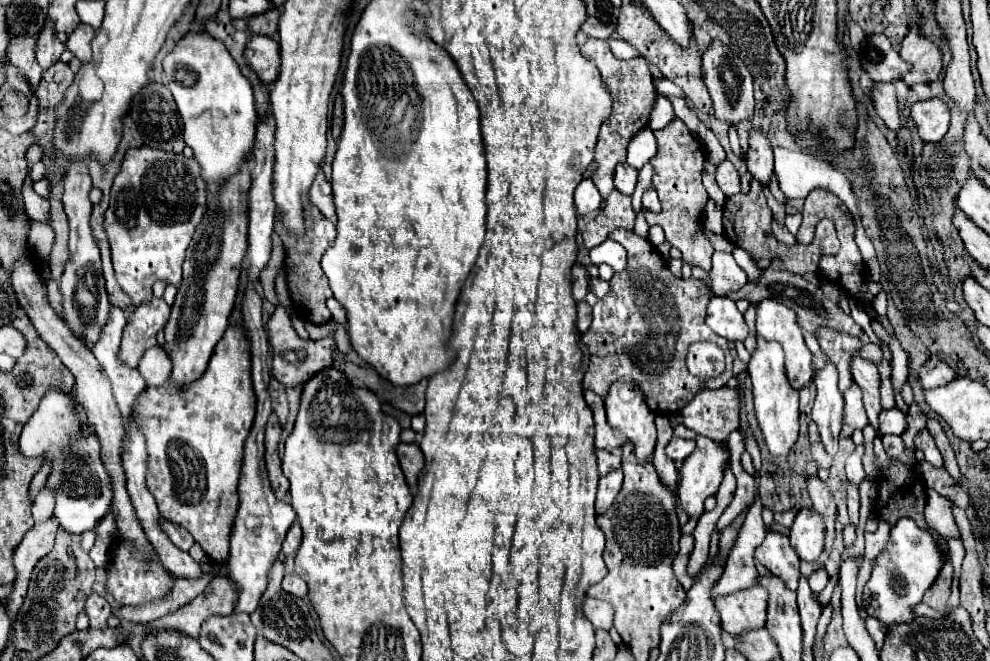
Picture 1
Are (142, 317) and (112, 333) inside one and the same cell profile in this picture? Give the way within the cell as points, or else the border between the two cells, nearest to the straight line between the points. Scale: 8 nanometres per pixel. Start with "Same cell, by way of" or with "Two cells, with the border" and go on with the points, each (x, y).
Two cells, with the border (128, 317), (125, 329), (123, 330), (123, 337), (119, 356), (121, 357), (121, 360), (124, 363), (127, 363), (131, 368), (138, 369)

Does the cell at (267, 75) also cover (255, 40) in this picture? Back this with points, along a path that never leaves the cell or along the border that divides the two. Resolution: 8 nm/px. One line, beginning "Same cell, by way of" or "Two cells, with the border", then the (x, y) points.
Same cell, by way of (272, 67)

